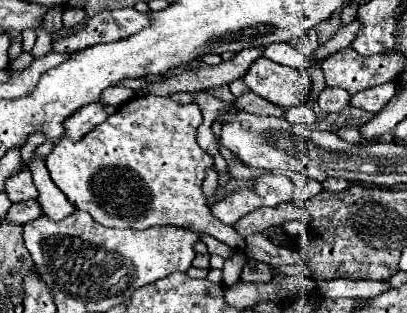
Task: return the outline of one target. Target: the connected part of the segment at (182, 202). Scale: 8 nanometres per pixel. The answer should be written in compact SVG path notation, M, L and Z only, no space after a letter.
M152 94L136 96L124 102L116 114L108 116L106 122L98 124L80 140L74 142L60 138L54 144L54 150L46 156L46 168L52 182L66 194L66 198L76 208L86 210L102 226L144 230L150 226L172 224L194 230L198 234L210 234L230 248L244 250L244 238L234 230L234 226L216 220L204 202L200 184L204 180L204 170L214 164L214 158L196 144L196 128L200 122L202 114L196 104L182 106L172 98Z

